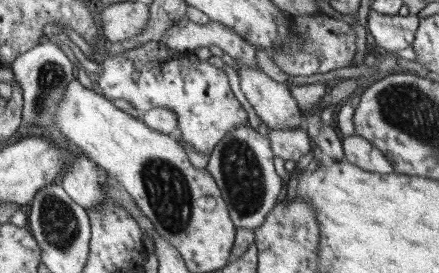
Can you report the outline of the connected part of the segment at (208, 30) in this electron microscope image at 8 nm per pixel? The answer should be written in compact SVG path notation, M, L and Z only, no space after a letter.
M190 20L184 26L170 28L164 36L164 44L168 48L174 48L178 52L194 52L200 46L216 46L224 54L236 60L236 64L246 64L258 68L256 60L256 48L248 44L244 38L240 38L232 28L226 24L210 20L206 26L192 24Z

